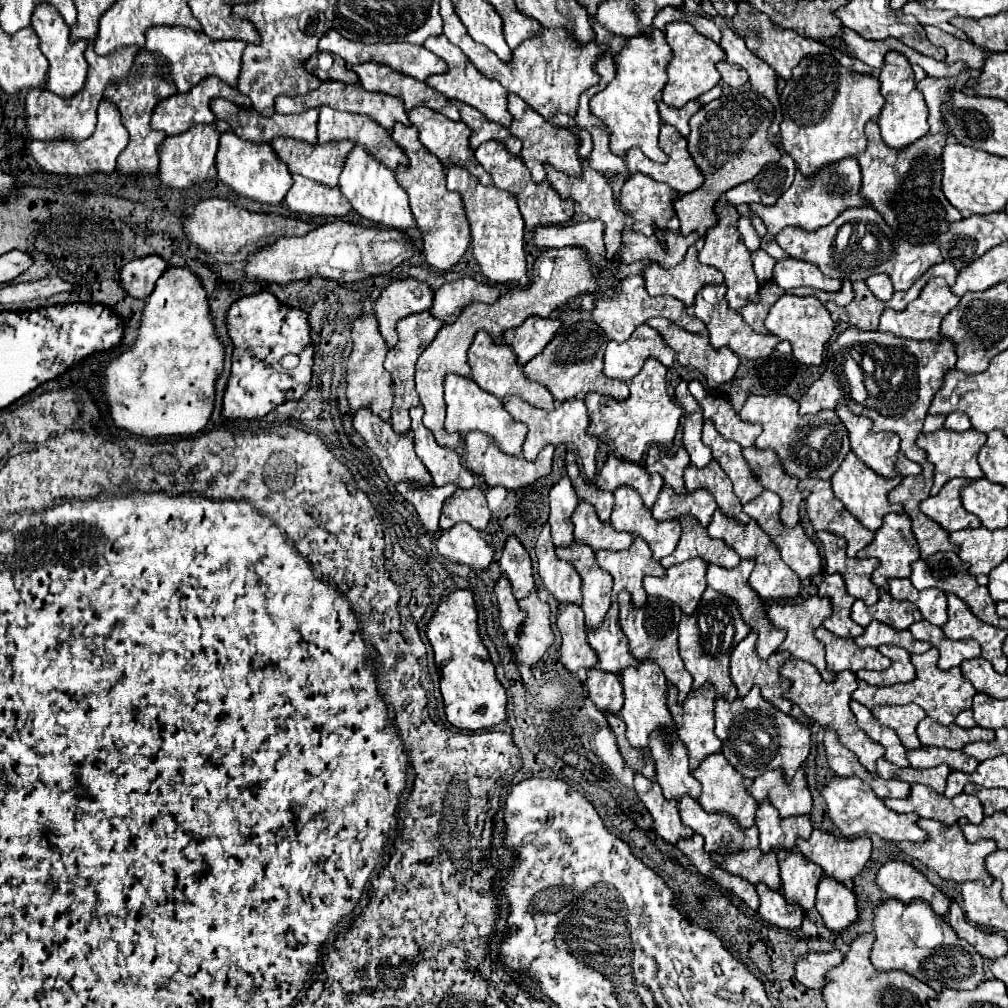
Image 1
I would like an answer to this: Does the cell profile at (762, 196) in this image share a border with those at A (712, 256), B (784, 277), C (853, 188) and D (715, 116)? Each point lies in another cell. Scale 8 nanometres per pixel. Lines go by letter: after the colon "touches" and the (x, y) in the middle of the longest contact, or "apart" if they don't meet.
A: touches (730, 201)
B: apart
C: touches (779, 197)
D: touches (755, 175)

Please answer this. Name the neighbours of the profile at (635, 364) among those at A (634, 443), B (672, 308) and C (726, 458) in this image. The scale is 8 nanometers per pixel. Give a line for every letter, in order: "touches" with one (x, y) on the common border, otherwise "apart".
A: touches (644, 362)
B: touches (630, 334)
C: apart

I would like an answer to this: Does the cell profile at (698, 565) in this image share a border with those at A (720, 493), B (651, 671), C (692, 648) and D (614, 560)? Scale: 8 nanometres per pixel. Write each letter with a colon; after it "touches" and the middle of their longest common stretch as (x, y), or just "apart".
A: apart
B: apart
C: touches (697, 605)
D: touches (643, 583)

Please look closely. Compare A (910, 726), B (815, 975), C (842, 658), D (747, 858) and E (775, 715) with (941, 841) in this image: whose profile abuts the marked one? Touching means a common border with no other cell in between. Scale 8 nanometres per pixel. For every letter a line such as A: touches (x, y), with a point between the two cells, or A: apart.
A: apart
B: apart
C: apart
D: apart
E: apart

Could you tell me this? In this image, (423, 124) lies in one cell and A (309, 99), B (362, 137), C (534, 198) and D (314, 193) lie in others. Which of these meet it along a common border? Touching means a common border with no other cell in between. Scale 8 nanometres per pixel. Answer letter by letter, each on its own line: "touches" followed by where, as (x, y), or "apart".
A: touches (408, 117)
B: apart
C: touches (482, 166)
D: apart

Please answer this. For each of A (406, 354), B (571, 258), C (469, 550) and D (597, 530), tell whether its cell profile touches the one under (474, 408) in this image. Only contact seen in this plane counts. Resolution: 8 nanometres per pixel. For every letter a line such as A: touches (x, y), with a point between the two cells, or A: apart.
A: apart
B: touches (445, 401)
C: apart
D: apart

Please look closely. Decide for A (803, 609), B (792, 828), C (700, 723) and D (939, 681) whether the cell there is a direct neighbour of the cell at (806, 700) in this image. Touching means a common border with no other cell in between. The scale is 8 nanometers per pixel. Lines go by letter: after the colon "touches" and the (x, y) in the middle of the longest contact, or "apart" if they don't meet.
A: touches (814, 667)
B: apart
C: apart
D: touches (855, 689)

